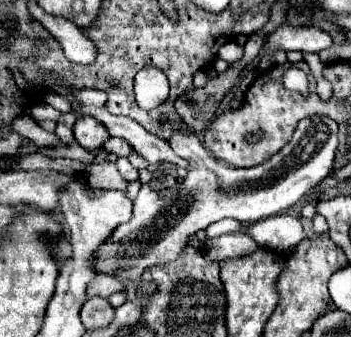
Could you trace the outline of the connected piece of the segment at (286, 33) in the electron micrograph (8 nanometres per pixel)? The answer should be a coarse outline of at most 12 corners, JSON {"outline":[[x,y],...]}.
{"outline":[[281,25],[267,37],[259,71],[273,65],[271,53],[311,51],[333,45],[319,27]]}

